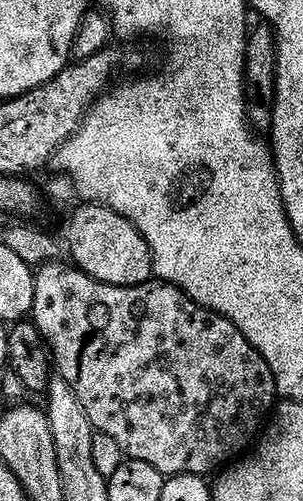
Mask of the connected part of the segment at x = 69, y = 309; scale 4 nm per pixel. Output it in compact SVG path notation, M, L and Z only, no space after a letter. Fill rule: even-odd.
M46 263L37 269L34 277L32 323L42 332L42 337L46 339L52 353L57 373L61 379L68 382L76 398L80 398L80 406L84 406L94 429L108 434L108 438L116 438L116 442L129 459L148 462L148 466L156 466L156 470L160 470L167 478L181 475L206 478L209 477L209 472L217 473L239 459L263 431L268 417L275 411L278 396L278 387L268 362L264 362L264 358L250 345L248 338L244 338L244 334L240 334L240 330L235 324L228 322L228 318L217 316L215 312L210 312L207 308L201 308L192 297L184 295L174 284L149 282L133 285L131 288L101 284L77 266L62 263Z

